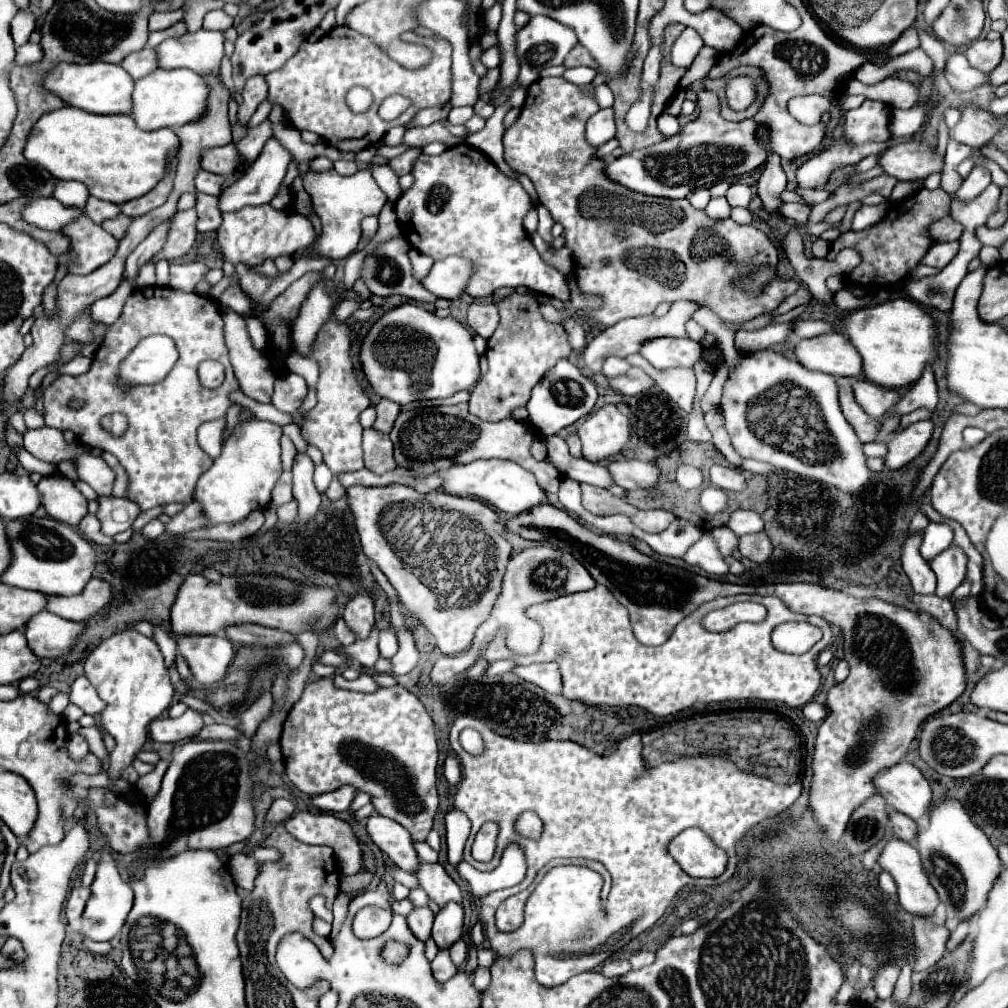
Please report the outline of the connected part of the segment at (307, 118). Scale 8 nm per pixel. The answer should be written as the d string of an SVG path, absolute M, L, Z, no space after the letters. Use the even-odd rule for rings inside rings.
M347 25L331 29L315 43L303 41L299 45L299 51L281 69L265 75L269 85L269 101L281 103L293 127L297 127L299 131L313 131L321 135L329 145L339 151L357 153L359 149L371 147L391 127L405 125L407 121L411 121L419 109L439 107L451 99L451 43L447 39L411 39L409 33L403 33L401 39L427 45L433 51L431 63L419 71L405 69L393 59L389 59L389 55L379 55L379 47L369 37L363 37ZM355 85L367 87L375 97L373 107L361 115L349 111L345 103L347 91ZM389 95L403 95L411 101L409 109L401 115L401 119L383 121L377 115L379 105Z

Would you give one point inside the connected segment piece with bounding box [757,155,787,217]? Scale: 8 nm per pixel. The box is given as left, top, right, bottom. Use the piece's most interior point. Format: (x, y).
(773, 180)

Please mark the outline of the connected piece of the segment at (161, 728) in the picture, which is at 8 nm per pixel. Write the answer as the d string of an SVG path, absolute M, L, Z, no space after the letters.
M187 709L179 719L155 719L149 725L149 735L153 741L159 743L177 743L181 739L193 737L203 727L203 715L201 711Z

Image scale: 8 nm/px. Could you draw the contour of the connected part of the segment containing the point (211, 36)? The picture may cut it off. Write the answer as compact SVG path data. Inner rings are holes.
M199 29L185 33L181 39L167 39L159 45L161 69L191 69L197 75L219 75L223 51L223 33Z

